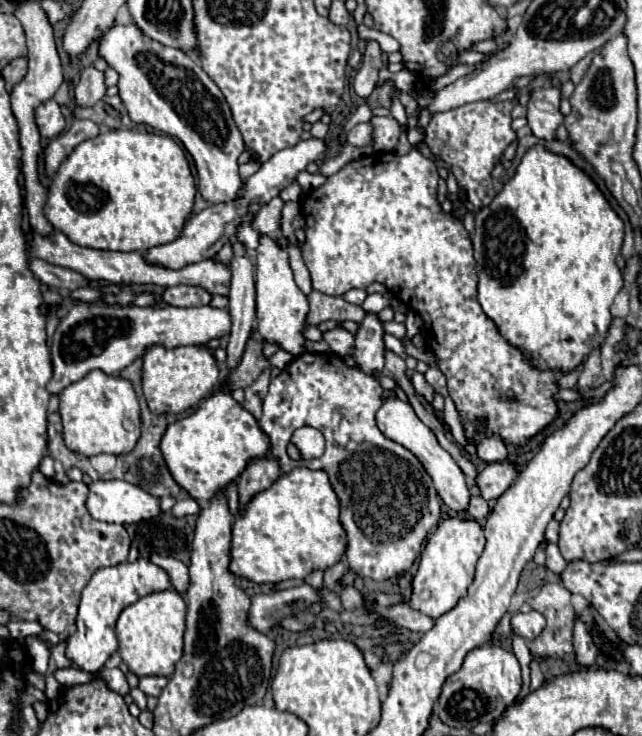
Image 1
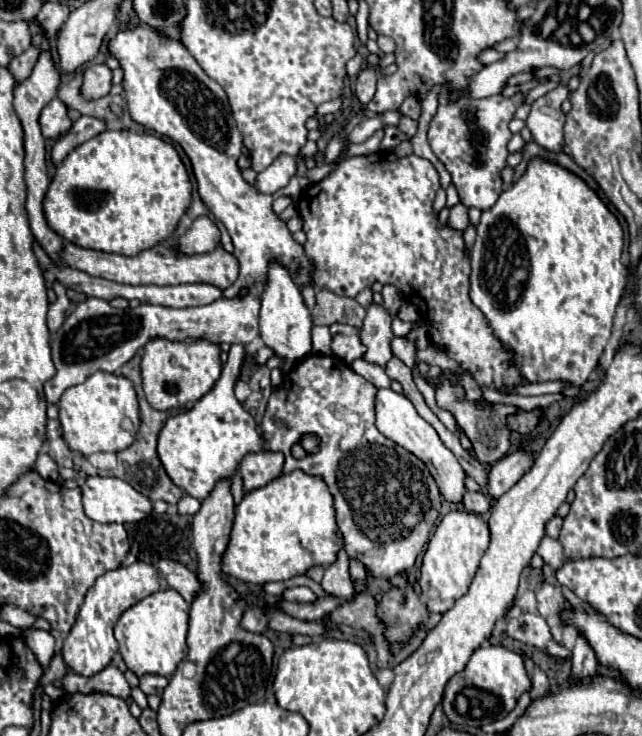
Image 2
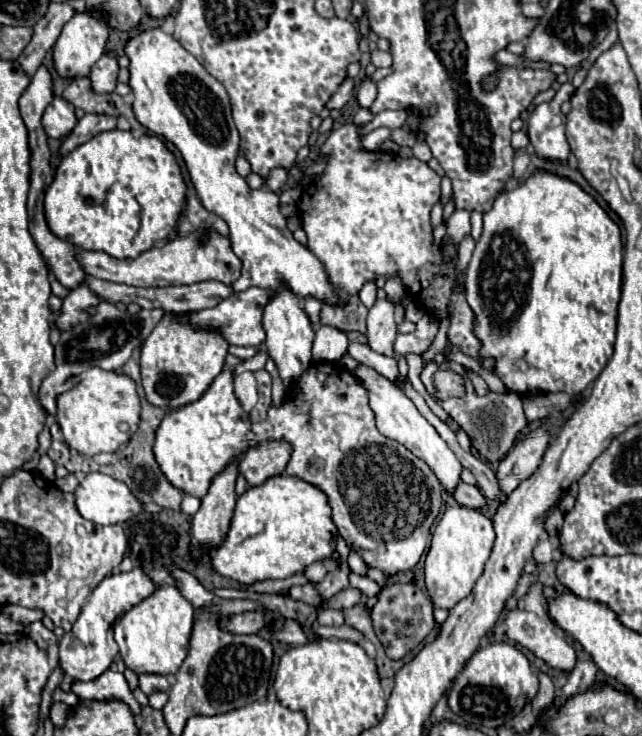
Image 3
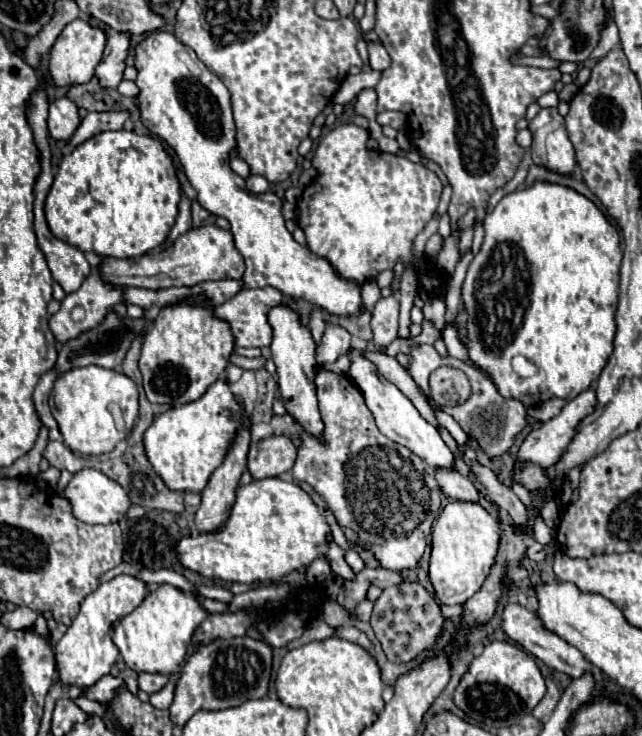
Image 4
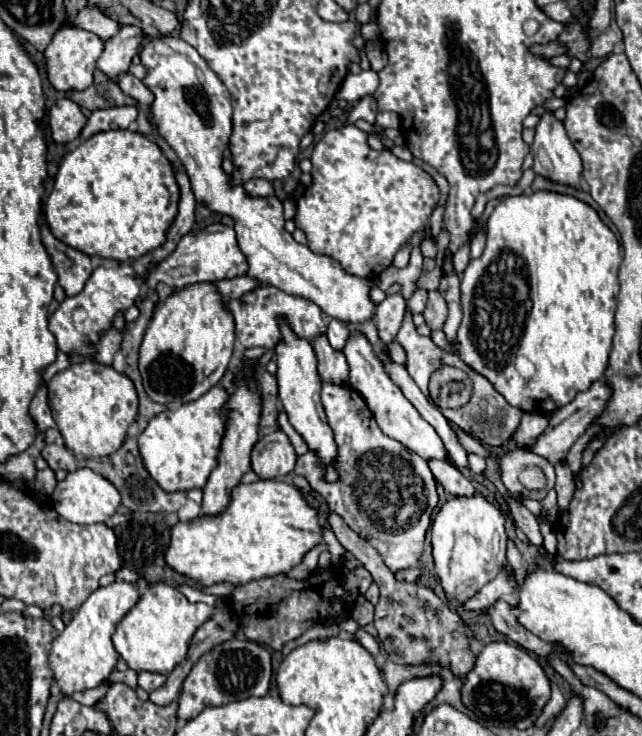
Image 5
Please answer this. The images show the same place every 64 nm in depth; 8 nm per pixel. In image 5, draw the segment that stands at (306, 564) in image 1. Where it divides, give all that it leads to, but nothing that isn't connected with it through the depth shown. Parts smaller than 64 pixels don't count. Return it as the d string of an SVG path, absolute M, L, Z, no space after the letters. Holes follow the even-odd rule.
M258 480L252 484L238 484L232 490L230 506L218 516L202 516L190 522L178 522L172 528L172 540L166 550L166 562L180 574L190 576L202 586L212 586L216 582L248 584L252 580L270 578L286 574L290 568L298 566L308 550L322 542L322 522L318 510L308 504L302 492L280 480Z

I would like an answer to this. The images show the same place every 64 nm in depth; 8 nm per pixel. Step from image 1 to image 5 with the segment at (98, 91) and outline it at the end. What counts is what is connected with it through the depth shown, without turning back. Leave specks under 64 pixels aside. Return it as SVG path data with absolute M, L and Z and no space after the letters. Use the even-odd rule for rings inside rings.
M122 26L116 36L112 36L104 44L104 52L98 60L98 70L112 78L112 82L118 82L120 74L124 74L130 68L132 56L138 52L142 40L142 30L136 26Z

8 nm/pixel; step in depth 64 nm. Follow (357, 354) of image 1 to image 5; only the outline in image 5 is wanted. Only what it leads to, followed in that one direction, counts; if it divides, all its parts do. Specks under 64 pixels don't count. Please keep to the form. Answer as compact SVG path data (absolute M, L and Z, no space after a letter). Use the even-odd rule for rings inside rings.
M400 294L386 296L376 306L374 322L376 322L376 328L378 328L378 338L384 344L390 344L396 338L400 324L402 324L402 318L404 318L404 310L406 310L406 302Z

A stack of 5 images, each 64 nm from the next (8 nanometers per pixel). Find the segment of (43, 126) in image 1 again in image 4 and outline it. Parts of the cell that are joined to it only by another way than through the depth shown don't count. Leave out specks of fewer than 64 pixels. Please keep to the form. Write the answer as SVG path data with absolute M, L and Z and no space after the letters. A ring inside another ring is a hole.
M58 98L48 108L48 132L54 140L70 140L80 124L78 108L68 98Z

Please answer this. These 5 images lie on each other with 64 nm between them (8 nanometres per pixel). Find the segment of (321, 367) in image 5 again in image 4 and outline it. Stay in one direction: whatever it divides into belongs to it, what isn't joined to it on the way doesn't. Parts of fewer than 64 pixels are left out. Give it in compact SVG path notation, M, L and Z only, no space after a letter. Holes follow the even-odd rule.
M314 306L314 310L312 310L312 318L308 318L308 326L310 326L310 330L312 330L314 340L318 342L318 340L322 338L324 328L326 328L326 322L324 322L324 316L322 316L322 308ZM344 354L344 356L340 356L334 364L324 364L322 368L332 370L332 372L338 372L338 374L346 374L348 368L350 368L350 358L348 358L348 354Z

